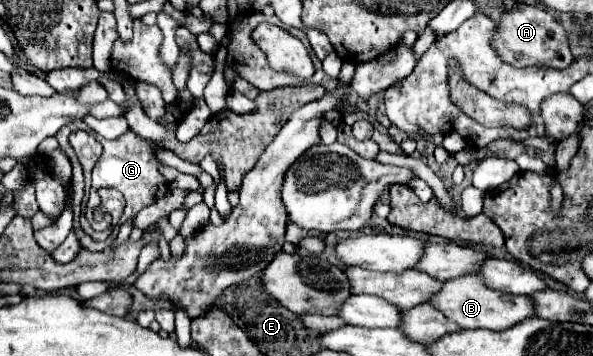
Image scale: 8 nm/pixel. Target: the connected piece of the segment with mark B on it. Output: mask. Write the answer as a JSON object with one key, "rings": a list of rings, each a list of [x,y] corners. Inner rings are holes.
{"rings":[[[460,275],[456,279],[448,279],[442,283],[442,289],[434,293],[428,301],[432,307],[442,311],[448,321],[456,323],[460,329],[490,329],[490,331],[504,331],[514,323],[532,317],[534,309],[528,297],[524,295],[508,295],[502,291],[494,291],[484,287],[482,279],[476,275]]]}

